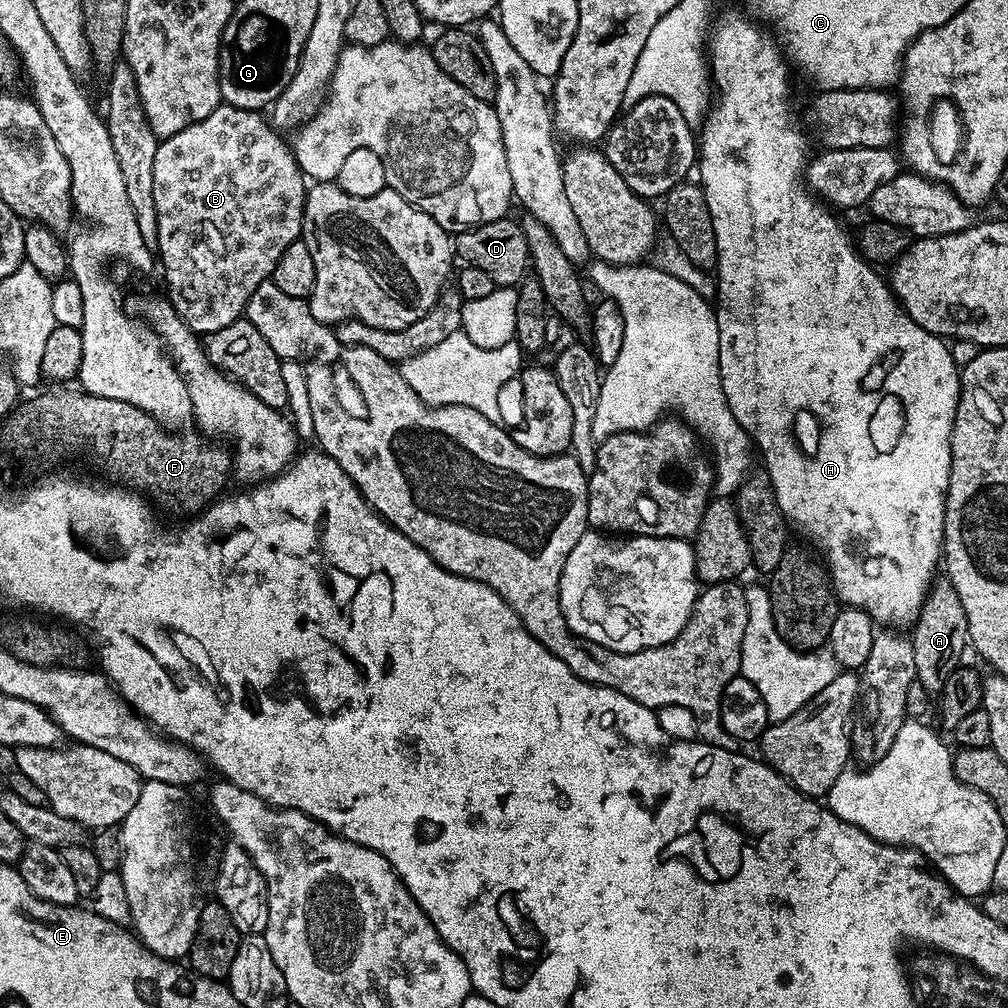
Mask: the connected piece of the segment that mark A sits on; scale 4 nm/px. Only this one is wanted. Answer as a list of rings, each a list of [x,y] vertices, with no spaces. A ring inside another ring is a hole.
[[[933,579],[920,616],[911,625],[910,639],[914,646],[914,666],[918,683],[930,694],[943,693],[946,681],[961,667],[963,660],[960,659],[964,656],[964,647],[967,649],[970,644],[966,610],[962,610],[962,598],[958,598],[958,590],[954,590],[951,580]]]

